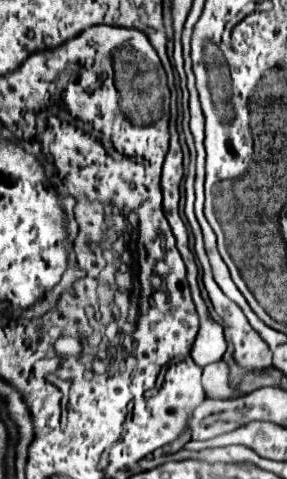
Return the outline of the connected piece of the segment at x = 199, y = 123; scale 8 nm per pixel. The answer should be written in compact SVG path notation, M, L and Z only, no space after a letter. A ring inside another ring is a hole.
M187 64L187 88L189 88L189 110L191 110L191 134L193 134L195 144L203 144L204 147L204 129L205 129L205 118L203 112L201 112L201 106L199 106L199 98L197 98L197 90L195 90L195 78L193 78L193 72Z

